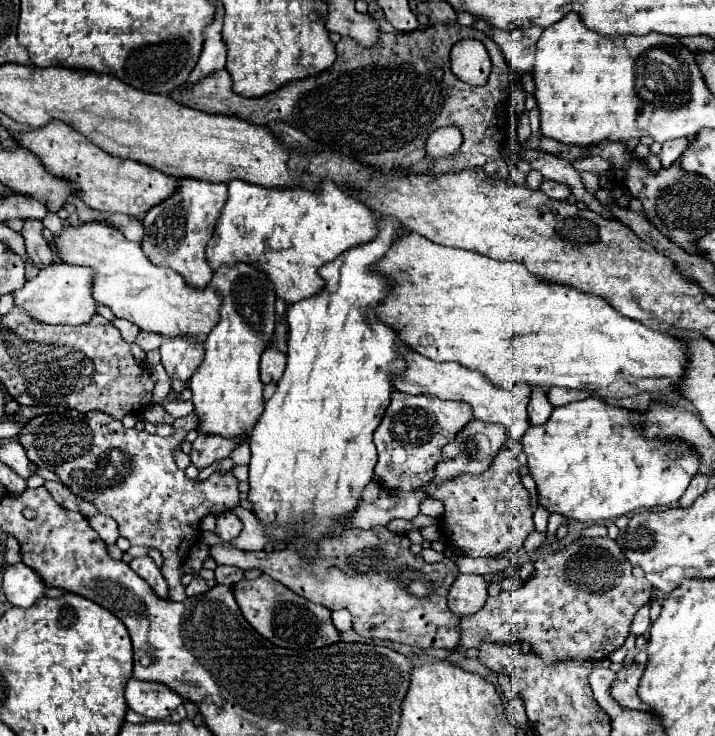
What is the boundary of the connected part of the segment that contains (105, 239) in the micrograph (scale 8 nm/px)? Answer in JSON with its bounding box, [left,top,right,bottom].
[55,224,217,340]

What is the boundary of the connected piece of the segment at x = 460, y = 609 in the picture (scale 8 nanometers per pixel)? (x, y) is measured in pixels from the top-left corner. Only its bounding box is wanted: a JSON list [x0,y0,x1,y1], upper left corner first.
[449,574,487,616]

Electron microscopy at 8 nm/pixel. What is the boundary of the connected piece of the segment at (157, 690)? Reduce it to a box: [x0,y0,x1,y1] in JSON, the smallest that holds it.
[125,678,183,720]

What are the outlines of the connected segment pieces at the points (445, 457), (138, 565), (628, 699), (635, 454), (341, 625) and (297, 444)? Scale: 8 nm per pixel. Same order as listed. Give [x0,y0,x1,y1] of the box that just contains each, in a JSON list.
[[435,420,507,482],[129,556,167,598],[611,662,649,710],[521,398,699,522],[333,610,351,632],[249,216,411,542]]

